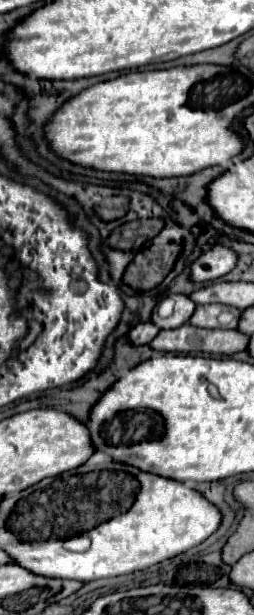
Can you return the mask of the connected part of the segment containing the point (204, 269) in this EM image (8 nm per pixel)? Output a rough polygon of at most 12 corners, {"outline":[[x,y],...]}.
{"outline":[[226,247],[202,253],[190,265],[190,281],[204,283],[226,275],[236,253]]}

